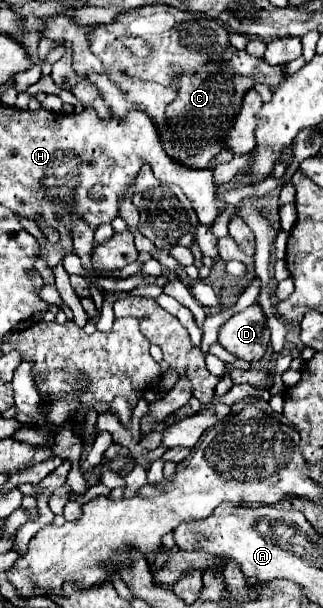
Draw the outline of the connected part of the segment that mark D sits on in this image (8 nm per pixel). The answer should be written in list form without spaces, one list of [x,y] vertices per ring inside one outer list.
[[[253,304],[243,312],[231,316],[219,328],[217,342],[239,360],[253,362],[263,358],[269,346],[269,326],[263,308],[259,304]]]

